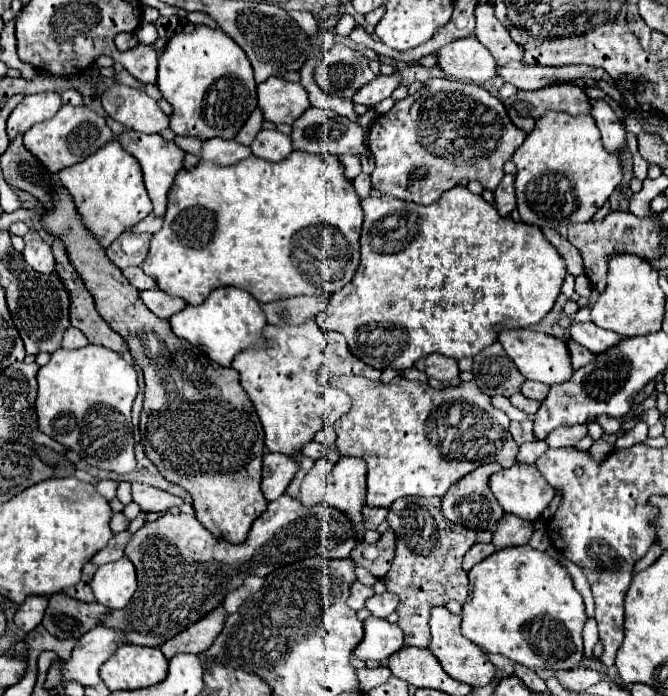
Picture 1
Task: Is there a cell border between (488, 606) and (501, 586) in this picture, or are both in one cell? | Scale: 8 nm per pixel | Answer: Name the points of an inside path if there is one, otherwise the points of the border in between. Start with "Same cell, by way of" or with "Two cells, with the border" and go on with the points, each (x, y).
Same cell, by way of (493, 596)

